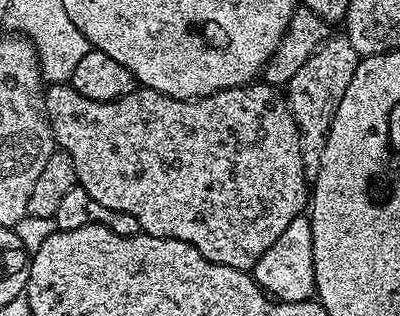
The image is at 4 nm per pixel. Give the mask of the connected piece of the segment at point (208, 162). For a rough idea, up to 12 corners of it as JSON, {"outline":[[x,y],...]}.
{"outline":[[45,88],[79,187],[249,272],[307,210],[285,94]]}

